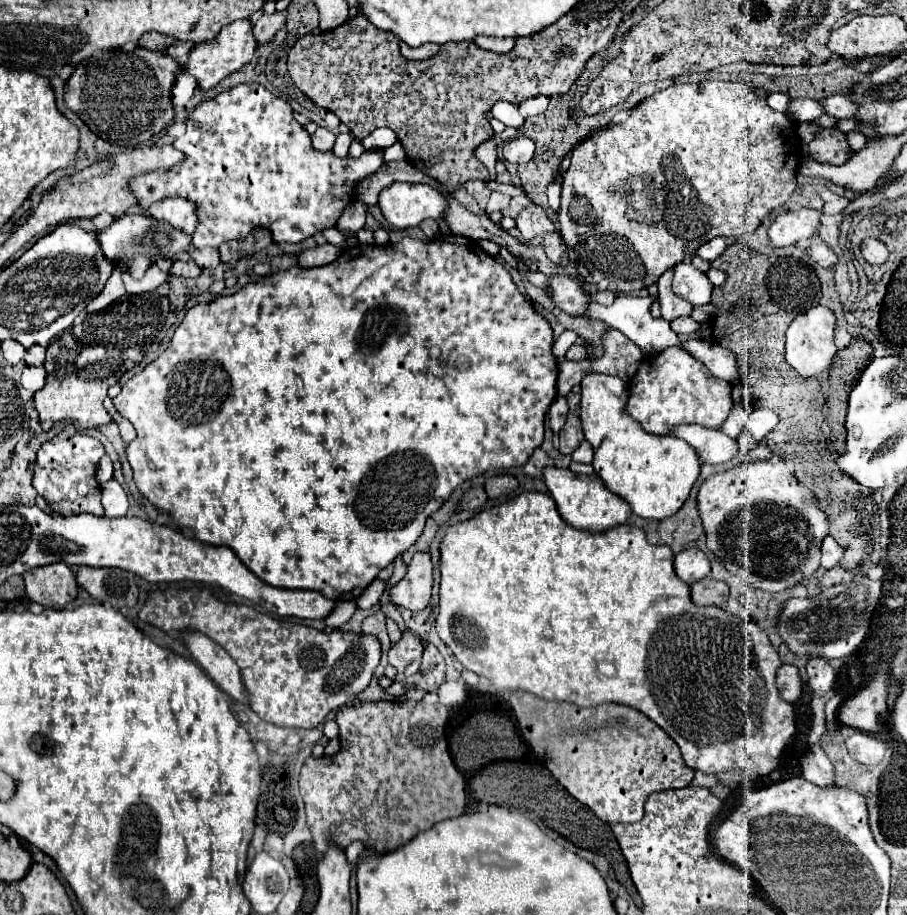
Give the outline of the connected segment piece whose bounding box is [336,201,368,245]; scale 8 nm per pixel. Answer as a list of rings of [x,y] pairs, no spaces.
[[[354,201],[350,207],[346,207],[344,215],[340,215],[338,223],[336,223],[336,229],[342,231],[348,239],[348,245],[354,245],[356,243],[356,237],[352,235],[354,231],[360,231],[366,223],[366,205],[362,201]]]

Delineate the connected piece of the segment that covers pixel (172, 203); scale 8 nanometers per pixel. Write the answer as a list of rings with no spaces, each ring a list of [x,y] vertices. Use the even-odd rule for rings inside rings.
[[[174,197],[174,199],[164,199],[162,203],[154,203],[148,213],[152,215],[152,219],[160,221],[160,223],[168,223],[174,229],[192,235],[196,229],[196,215],[194,215],[194,203],[182,199],[182,197]]]

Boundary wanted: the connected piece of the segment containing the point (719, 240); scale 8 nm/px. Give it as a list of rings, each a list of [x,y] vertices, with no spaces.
[[[714,237],[714,239],[710,239],[708,243],[700,245],[700,247],[694,251],[694,255],[700,257],[700,259],[704,259],[704,261],[714,261],[726,247],[728,247],[728,245],[726,245],[726,239],[724,239],[724,237]]]

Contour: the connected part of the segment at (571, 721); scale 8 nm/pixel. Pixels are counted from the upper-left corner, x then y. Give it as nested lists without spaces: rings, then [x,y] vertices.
[[[512,691],[508,703],[516,715],[522,737],[534,749],[538,759],[574,799],[588,805],[602,821],[636,823],[644,816],[644,803],[650,793],[686,787],[694,777],[694,771],[684,763],[678,745],[658,729],[656,723],[632,707],[608,703],[602,707],[580,709],[572,703],[546,703],[544,699],[522,691]]]

